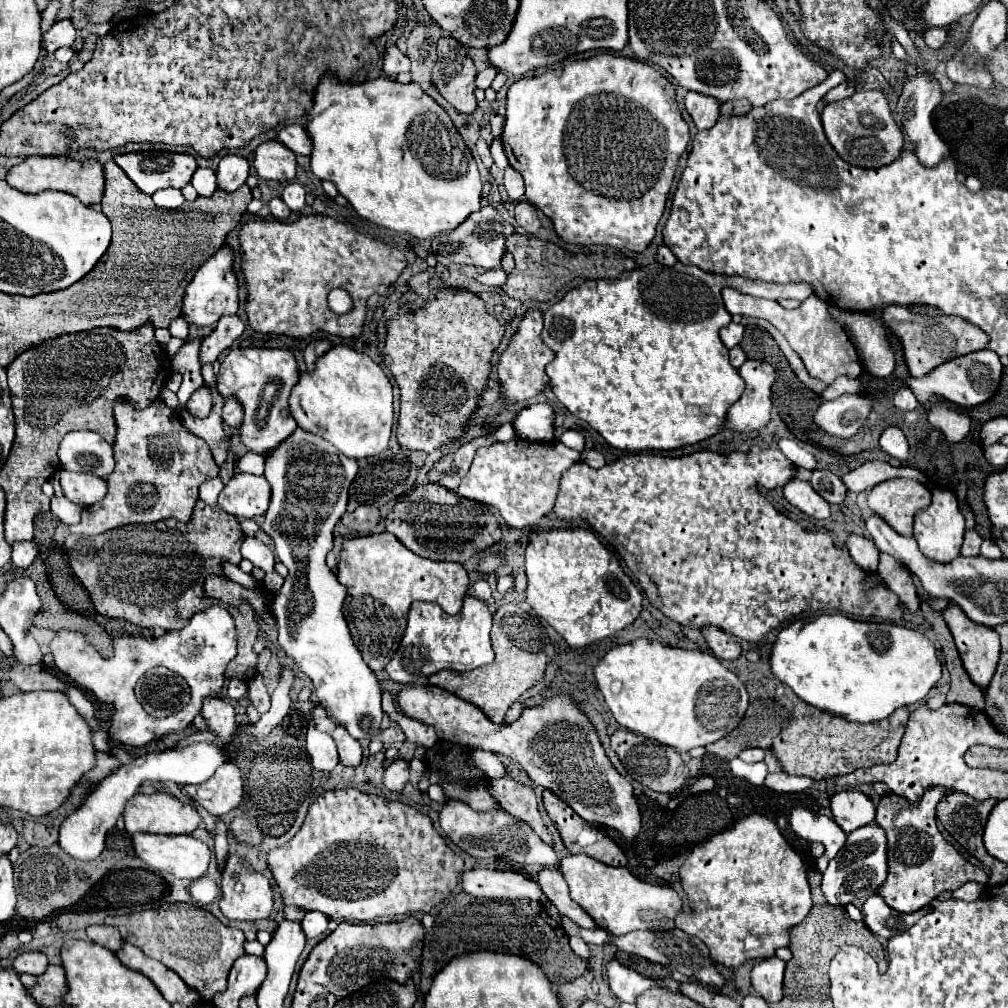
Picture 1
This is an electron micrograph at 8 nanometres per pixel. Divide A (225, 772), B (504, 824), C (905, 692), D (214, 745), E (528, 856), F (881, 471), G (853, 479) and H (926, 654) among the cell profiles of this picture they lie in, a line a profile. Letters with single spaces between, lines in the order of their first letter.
A
B E
C H
D
F G

